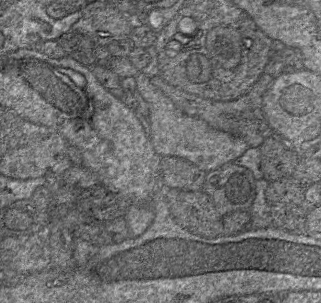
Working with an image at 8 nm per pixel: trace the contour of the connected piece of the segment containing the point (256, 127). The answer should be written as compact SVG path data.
M263 73L251 89L241 97L231 101L215 101L179 90L166 83L159 76L150 78L150 82L171 99L183 113L204 120L215 129L240 137L249 147L260 147L265 138L271 133L263 113L263 95L273 80L274 78L271 75Z

